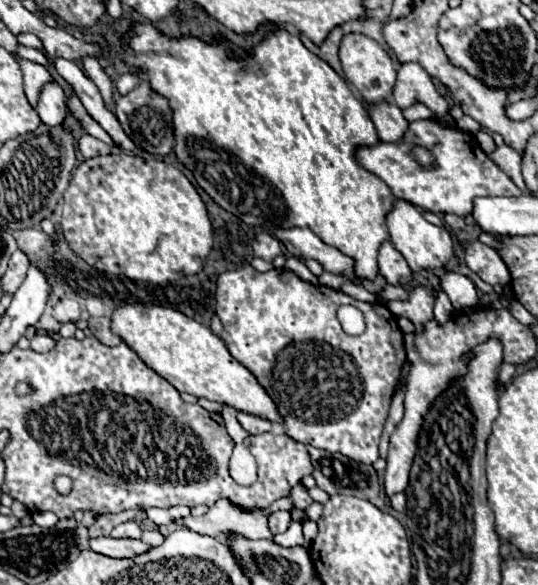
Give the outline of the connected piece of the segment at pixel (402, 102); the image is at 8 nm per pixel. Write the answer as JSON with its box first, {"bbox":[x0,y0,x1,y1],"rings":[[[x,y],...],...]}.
{"bbox":[394,62,448,116],"rings":[[[406,62],[396,72],[394,102],[398,108],[408,108],[416,102],[426,104],[436,116],[448,114],[448,102],[438,94],[432,78],[416,62]]]}

